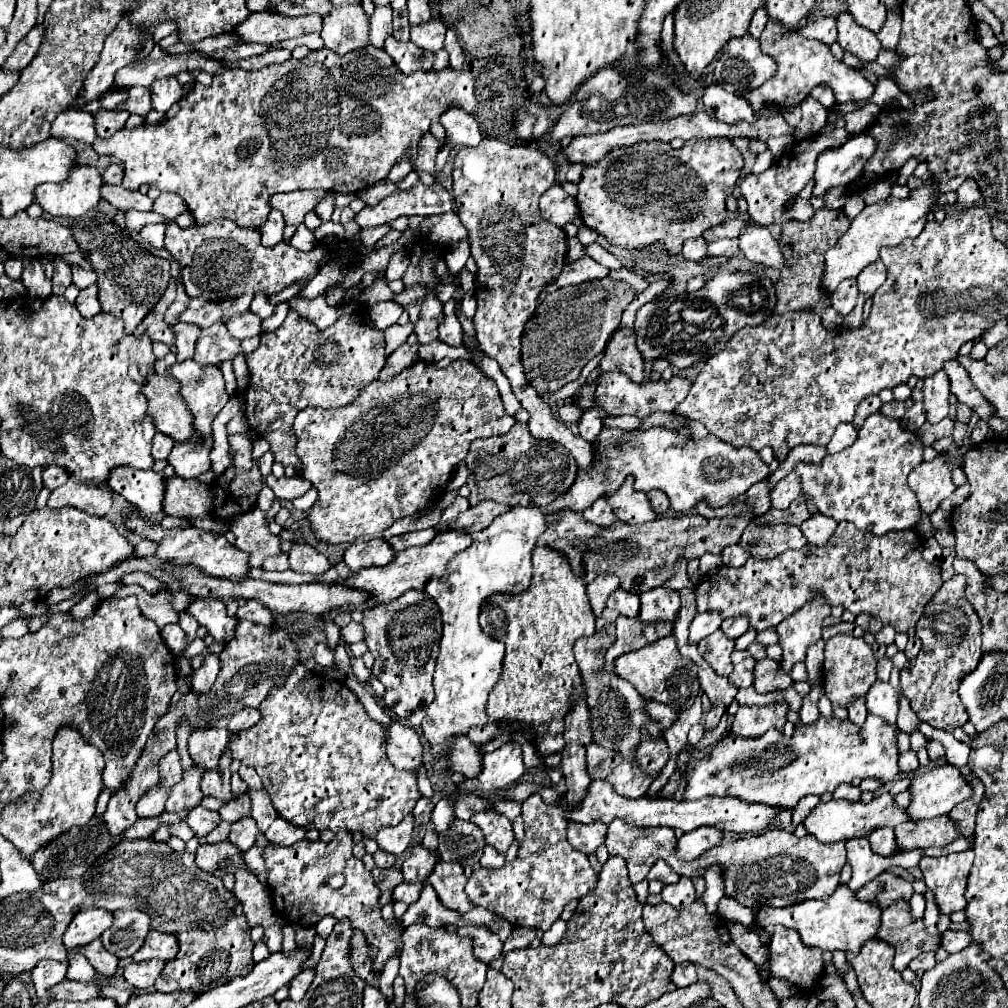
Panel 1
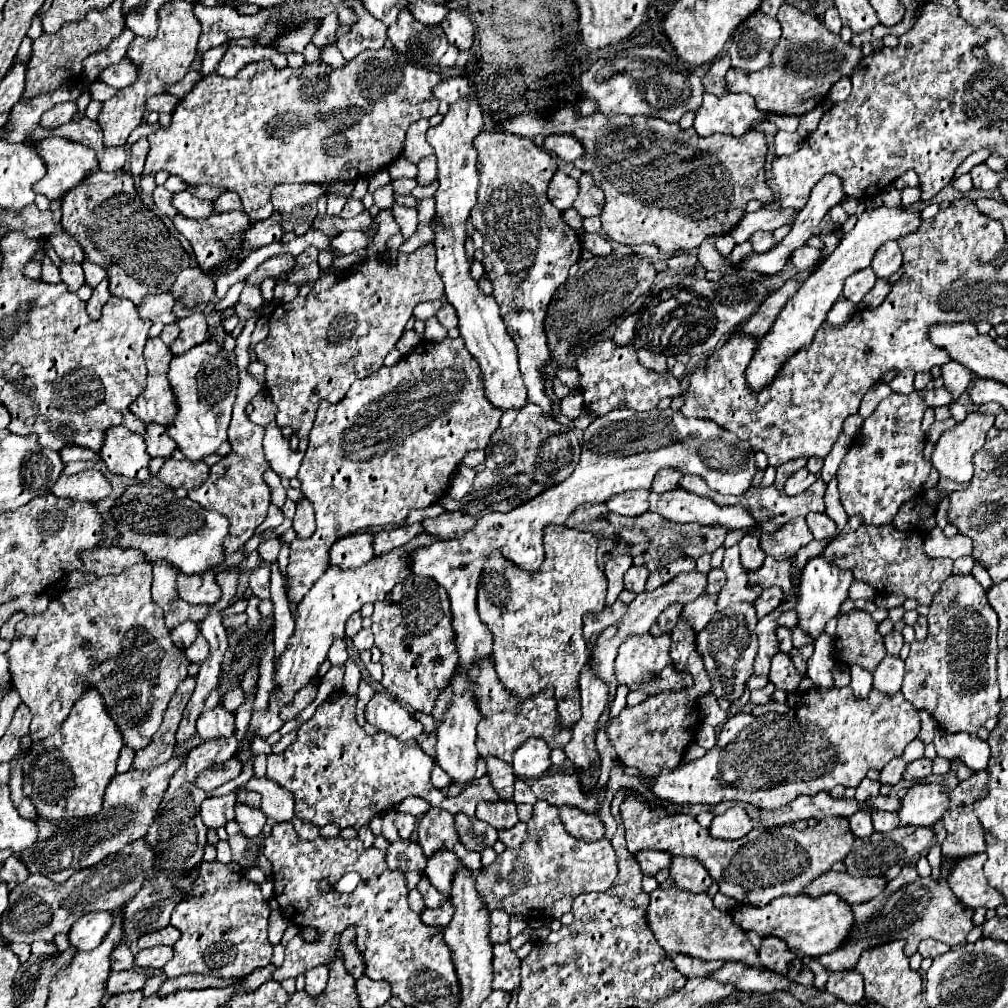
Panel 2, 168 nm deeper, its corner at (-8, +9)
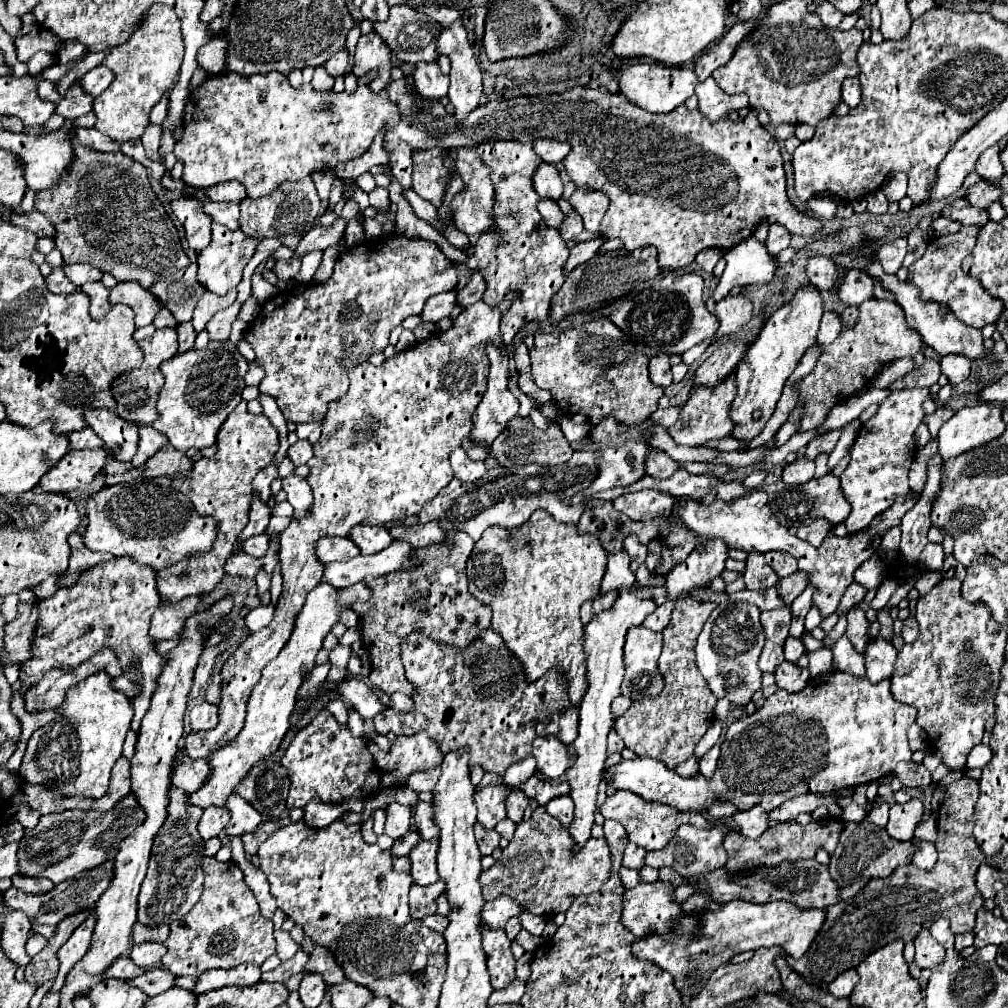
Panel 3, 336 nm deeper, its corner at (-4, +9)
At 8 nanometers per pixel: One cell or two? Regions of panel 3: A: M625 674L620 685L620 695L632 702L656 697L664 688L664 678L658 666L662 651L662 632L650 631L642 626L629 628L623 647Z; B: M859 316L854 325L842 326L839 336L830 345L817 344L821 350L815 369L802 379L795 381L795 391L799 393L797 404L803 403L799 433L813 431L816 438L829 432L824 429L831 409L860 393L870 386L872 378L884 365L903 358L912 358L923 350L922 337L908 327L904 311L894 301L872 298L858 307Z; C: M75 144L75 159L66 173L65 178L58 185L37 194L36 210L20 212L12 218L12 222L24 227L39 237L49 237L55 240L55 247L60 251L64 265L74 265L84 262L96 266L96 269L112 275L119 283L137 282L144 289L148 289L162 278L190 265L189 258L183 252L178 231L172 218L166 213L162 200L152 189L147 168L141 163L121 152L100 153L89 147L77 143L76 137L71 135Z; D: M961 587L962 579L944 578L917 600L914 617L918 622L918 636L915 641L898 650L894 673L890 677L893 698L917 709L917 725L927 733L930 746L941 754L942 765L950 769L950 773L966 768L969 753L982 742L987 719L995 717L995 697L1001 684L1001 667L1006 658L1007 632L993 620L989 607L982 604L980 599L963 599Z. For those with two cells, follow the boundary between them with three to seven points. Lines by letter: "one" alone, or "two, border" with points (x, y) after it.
A: one
B: one
C: two, border (35, 210), (38, 210), (50, 223), (55, 232), (54, 238)
D: one

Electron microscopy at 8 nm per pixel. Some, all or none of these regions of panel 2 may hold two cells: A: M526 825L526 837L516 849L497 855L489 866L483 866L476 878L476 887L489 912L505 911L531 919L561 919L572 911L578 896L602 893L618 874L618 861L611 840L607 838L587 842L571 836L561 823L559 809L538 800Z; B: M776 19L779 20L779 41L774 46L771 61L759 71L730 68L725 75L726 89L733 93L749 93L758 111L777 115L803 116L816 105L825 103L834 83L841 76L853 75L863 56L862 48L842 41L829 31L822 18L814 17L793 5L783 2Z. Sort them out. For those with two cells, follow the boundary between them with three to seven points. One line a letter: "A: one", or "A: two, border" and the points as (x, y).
A: one
B: one

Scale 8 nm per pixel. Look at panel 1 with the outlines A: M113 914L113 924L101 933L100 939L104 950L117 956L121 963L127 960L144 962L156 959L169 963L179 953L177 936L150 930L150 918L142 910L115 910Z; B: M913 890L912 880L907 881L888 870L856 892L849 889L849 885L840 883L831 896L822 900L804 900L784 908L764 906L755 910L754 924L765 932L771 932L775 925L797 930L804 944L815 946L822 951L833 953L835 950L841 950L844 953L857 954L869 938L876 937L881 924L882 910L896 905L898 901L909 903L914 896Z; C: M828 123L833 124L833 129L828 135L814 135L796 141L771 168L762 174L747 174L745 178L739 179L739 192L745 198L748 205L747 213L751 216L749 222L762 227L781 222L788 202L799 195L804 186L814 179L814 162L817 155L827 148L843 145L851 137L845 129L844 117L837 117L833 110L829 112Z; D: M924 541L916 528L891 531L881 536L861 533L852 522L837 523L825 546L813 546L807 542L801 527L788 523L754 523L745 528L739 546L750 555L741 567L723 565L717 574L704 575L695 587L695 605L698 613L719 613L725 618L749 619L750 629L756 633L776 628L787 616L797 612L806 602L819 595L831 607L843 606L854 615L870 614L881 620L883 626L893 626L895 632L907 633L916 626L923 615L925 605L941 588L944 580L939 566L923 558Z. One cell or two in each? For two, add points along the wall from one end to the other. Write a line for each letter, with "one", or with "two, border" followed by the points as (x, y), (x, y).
A: two, border (150, 930), (141, 945), (131, 959)
B: two, border (856, 892), (855, 894), (861, 899), (875, 900), (882, 909)
C: one
D: two, border (808, 543), (797, 549), (786, 549), (772, 558), (762, 559), (753, 555), (750, 556)

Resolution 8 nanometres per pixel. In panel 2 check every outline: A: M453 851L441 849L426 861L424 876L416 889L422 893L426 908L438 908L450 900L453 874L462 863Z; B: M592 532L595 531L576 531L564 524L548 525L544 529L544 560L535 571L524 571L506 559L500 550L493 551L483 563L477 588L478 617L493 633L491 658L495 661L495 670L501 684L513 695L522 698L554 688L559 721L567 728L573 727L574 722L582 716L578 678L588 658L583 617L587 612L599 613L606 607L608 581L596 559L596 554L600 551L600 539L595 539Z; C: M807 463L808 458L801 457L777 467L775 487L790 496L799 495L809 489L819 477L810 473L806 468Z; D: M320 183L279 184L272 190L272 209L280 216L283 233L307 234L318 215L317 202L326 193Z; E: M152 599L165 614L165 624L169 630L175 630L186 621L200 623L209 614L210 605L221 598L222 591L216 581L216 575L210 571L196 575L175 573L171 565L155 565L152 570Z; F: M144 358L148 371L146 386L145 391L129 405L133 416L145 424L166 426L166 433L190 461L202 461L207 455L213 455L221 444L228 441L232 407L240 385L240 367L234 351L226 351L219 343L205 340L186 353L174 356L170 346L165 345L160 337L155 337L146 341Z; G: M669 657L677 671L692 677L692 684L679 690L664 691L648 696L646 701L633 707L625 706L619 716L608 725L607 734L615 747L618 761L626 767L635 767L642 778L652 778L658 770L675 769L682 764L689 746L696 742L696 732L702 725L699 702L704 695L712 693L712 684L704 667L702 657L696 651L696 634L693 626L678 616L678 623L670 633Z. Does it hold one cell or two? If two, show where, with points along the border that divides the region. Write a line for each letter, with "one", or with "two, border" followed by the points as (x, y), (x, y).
A: two, border (425, 875), (430, 884), (444, 894), (449, 895)
B: one
C: two, border (805, 468), (803, 467), (795, 471), (784, 483), (784, 489)
D: one
E: two, border (177, 574), (174, 582), (176, 592), (189, 602), (204, 603), (209, 606)
F: two, border (174, 356), (168, 364), (166, 378), (170, 384), (176, 409), (174, 416), (166, 425)
G: one

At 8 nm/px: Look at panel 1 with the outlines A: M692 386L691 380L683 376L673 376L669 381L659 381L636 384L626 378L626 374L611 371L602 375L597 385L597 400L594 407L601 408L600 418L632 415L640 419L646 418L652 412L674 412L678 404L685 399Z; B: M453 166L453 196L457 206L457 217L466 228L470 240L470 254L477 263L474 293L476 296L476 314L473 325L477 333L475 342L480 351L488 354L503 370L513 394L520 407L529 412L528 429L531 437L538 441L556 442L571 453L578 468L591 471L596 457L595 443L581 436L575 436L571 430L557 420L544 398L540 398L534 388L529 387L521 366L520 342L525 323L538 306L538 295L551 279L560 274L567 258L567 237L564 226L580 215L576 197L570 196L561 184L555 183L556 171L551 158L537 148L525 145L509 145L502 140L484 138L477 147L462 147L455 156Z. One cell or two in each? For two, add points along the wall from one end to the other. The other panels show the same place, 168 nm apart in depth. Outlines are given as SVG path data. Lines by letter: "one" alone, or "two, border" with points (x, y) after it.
A: one
B: two, border (555, 184), (539, 199), (538, 209), (544, 219), (562, 227)

